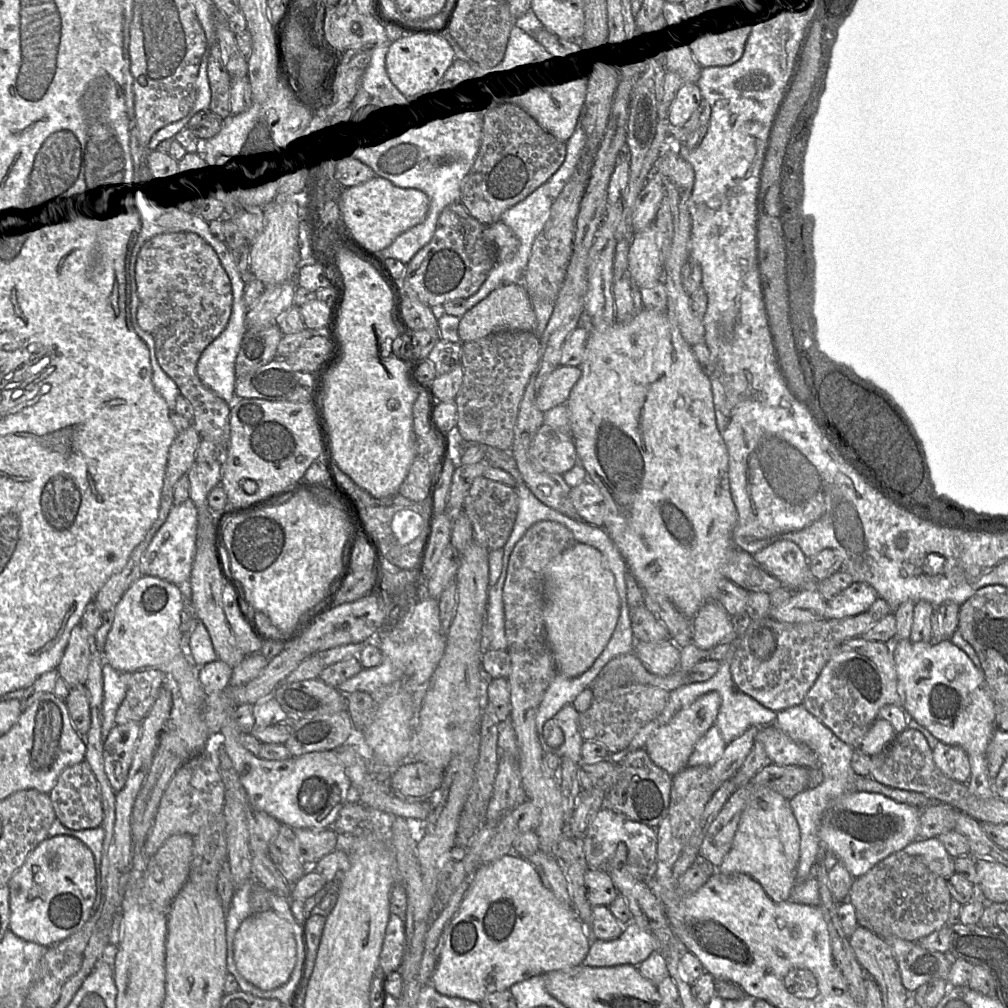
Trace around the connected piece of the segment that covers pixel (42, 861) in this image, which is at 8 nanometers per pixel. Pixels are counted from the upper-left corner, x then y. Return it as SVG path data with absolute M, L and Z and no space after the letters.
M58 835L47 837L29 854L8 881L9 929L20 939L51 947L80 930L90 916L96 898L96 868L90 849L80 840Z

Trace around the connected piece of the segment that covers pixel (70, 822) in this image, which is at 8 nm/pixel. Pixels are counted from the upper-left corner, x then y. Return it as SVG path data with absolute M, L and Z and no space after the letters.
M86 761L66 767L49 793L56 818L72 830L99 827L103 821L103 808L99 784Z

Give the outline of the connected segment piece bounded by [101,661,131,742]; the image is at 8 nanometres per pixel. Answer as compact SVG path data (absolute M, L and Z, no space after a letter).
M104 661L103 676L103 708L101 737L104 742L111 729L116 725L117 710L125 698L129 676L131 673L119 672Z

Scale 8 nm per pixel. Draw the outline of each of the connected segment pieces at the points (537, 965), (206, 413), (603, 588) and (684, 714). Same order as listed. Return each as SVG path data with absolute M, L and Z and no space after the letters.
M514 853L478 867L459 908L443 931L443 939L430 983L443 995L478 1004L494 992L509 990L515 983L582 964L590 947L574 910L556 898L531 863Z
M169 232L152 237L143 244L136 259L136 284L140 303L156 316L159 326L150 333L155 341L158 363L176 383L181 396L193 407L192 425L203 440L212 441L223 448L223 455L230 444L231 405L207 388L197 375L197 363L204 350L223 332L232 312L232 287L213 248L199 235L192 232Z
M576 542L550 562L544 581L543 617L557 674L578 677L591 667L615 630L620 615L615 578L600 551Z
M708 692L698 697L689 706L681 709L668 723L653 732L644 746L652 762L665 770L671 777L683 770L688 765L695 743L714 724L720 705L719 693Z

